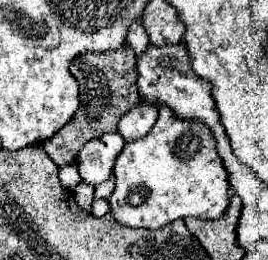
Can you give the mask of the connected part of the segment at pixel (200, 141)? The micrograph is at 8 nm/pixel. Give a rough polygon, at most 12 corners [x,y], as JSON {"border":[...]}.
{"border":[[160,106],[114,166],[130,228],[214,220],[228,172],[208,126]]}

